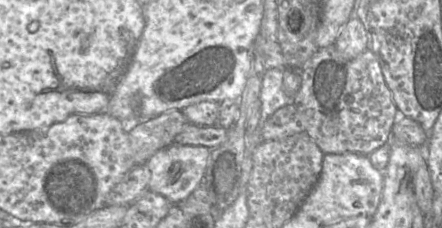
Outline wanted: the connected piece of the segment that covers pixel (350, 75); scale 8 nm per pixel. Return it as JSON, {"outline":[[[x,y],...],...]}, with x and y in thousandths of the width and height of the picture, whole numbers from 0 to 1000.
{"outline":[[[756,193],[722,211],[676,311],[681,377],[661,430],[661,452],[690,513],[690,579],[733,675],[808,671],[833,684],[887,614],[885,570],[903,491],[871,360],[857,263],[835,211],[796,263],[778,259]]]}

